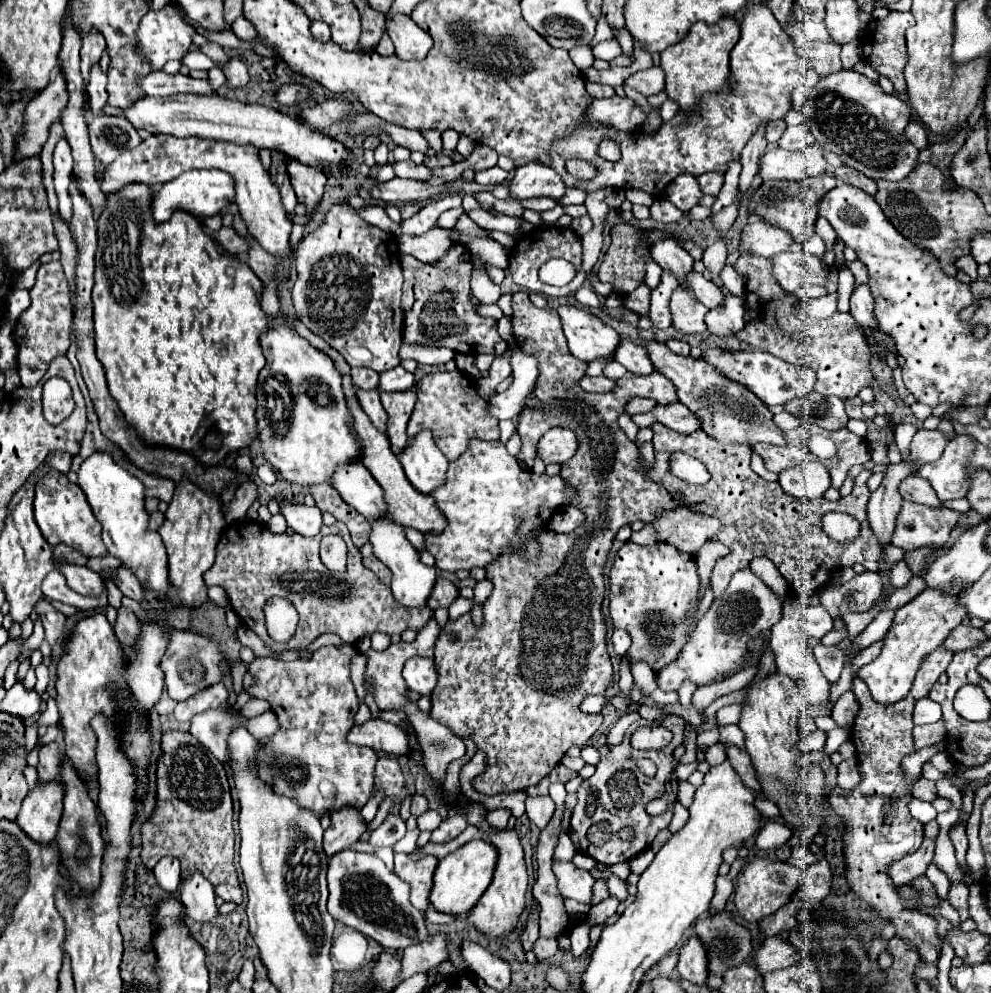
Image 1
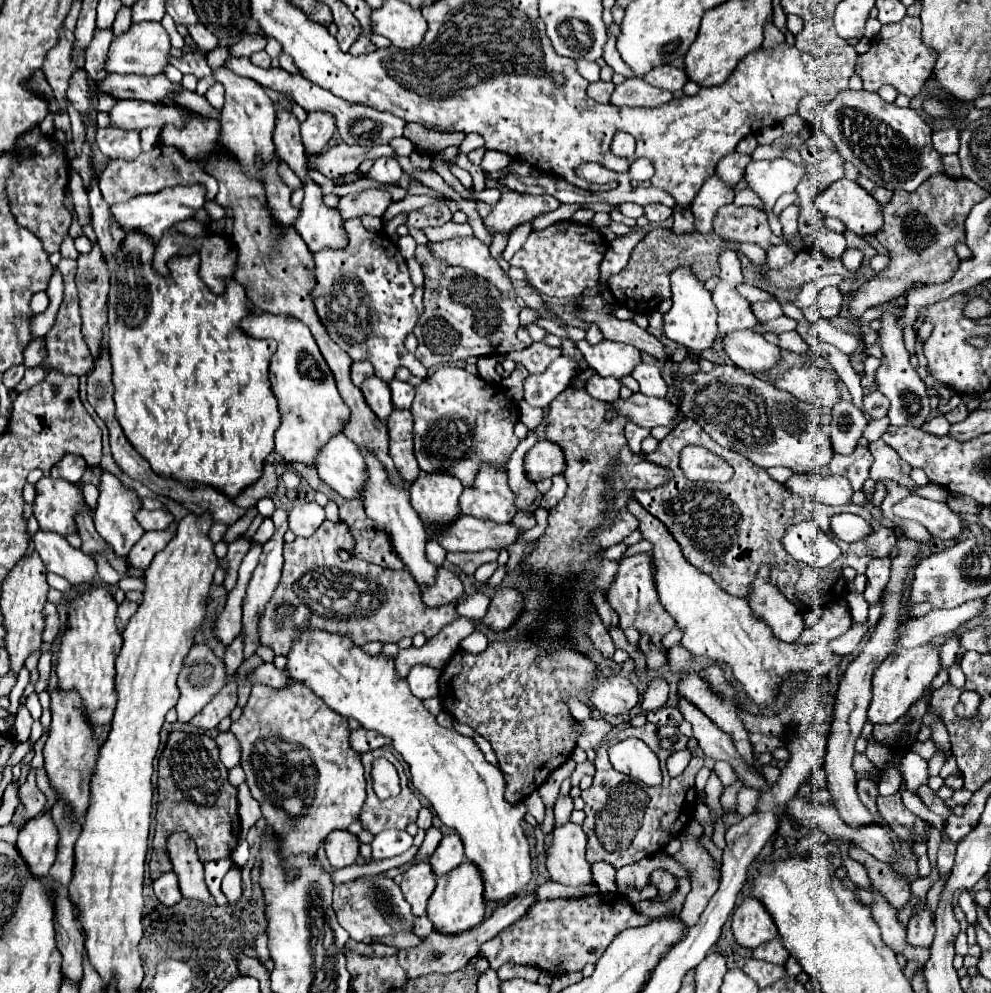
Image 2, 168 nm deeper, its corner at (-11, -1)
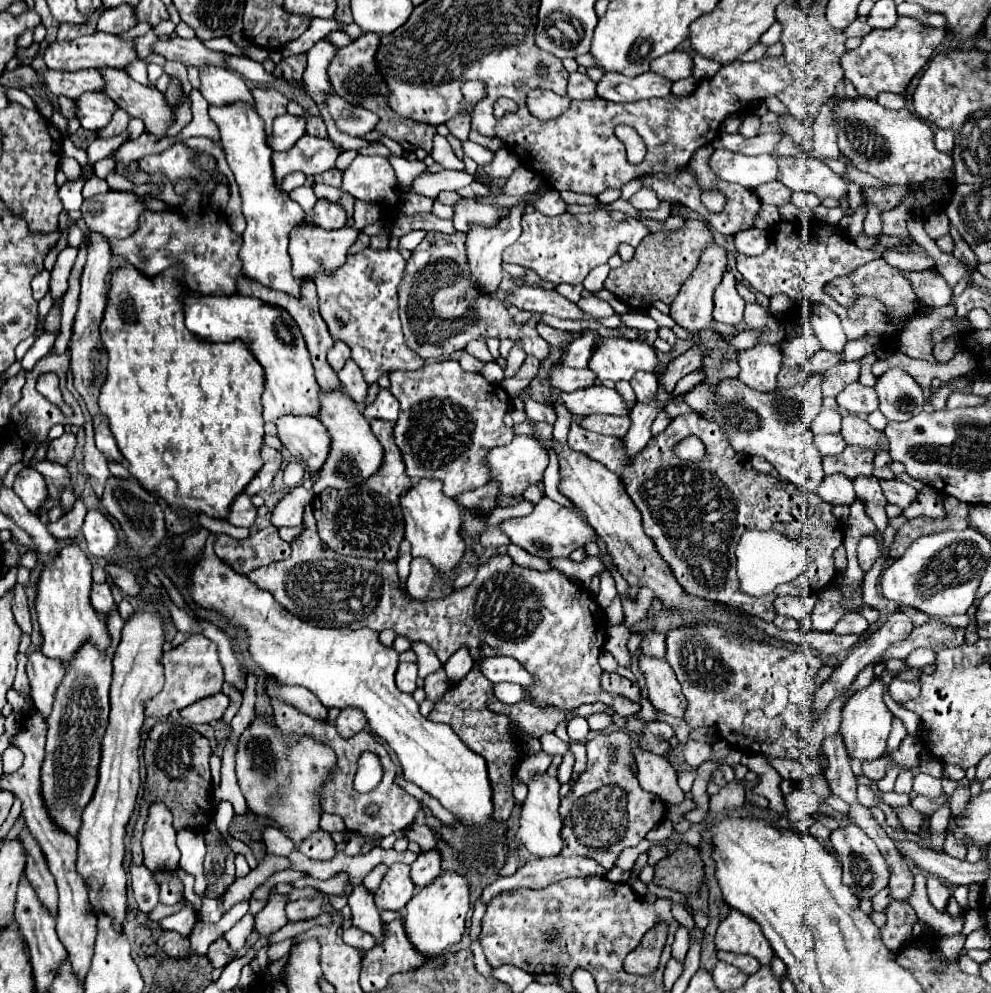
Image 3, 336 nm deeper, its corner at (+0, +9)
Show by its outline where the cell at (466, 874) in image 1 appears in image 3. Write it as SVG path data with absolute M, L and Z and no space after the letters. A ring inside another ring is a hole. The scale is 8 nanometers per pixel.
M443 872L433 884L417 890L417 894L407 902L403 926L411 938L411 946L423 954L425 962L437 960L443 964L451 946L457 944L465 932L465 916L469 912L469 890L463 876L455 872Z

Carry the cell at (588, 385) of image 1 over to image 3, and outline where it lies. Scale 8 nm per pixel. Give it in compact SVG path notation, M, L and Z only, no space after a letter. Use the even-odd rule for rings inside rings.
M555 364L549 374L549 384L553 388L559 388L563 392L573 392L573 390L581 390L581 388L589 388L595 382L595 374L585 368L585 370L577 370L577 368L569 368L569 366L561 366Z

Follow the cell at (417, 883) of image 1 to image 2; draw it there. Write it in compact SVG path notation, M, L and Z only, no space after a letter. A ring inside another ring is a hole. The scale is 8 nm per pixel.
M422 862L422 864L416 864L410 870L406 870L400 886L402 886L406 900L412 906L412 912L416 916L424 916L428 898L432 896L434 888L436 888L436 878L434 878L434 872L430 870L430 864Z

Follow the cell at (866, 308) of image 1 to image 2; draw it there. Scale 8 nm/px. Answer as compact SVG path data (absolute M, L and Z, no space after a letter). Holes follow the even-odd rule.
M882 312L880 330L878 330L878 344L882 348L880 366L874 374L878 390L890 400L890 424L894 426L922 426L930 416L930 398L926 394L926 386L916 374L916 370L910 364L910 352L904 348L902 340L902 328L898 324L898 318L892 312Z

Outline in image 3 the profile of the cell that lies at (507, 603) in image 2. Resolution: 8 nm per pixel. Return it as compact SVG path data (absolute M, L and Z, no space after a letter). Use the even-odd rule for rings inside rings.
M307 504L303 508L303 522L305 532L293 540L291 556L263 566L263 590L271 592L273 598L287 608L297 618L311 622L321 628L371 628L371 630L385 630L391 628L399 636L405 636L409 642L425 642L433 648L441 664L445 664L451 654L459 648L467 648L473 660L485 656L511 656L515 658L529 674L533 674L535 684L531 688L523 688L525 694L533 700L535 706L547 708L577 708L581 704L603 702L613 706L619 716L629 716L637 712L641 706L635 706L625 696L615 696L603 692L599 686L601 666L597 662L603 646L605 646L605 628L607 620L595 598L587 592L585 586L579 582L569 580L557 570L539 572L533 568L517 566L509 556L491 556L477 568L477 578L461 590L451 592L441 600L433 602L419 602L411 598L403 598L399 590L399 576L397 566L393 562L379 562L367 558L353 558L341 556L333 550L321 550L321 540L317 536L317 526L313 518L313 510Z

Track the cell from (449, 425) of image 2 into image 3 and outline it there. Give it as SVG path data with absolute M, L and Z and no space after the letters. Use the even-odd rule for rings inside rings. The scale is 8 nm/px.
M433 362L419 370L395 370L389 374L391 394L401 404L401 414L395 424L395 444L401 450L405 472L409 478L435 478L443 482L443 494L457 496L467 490L481 488L489 482L489 468L485 466L487 450L495 446L509 444L513 440L513 430L505 426L503 416L509 410L509 396L501 386L489 384L483 376L465 372L459 362Z

